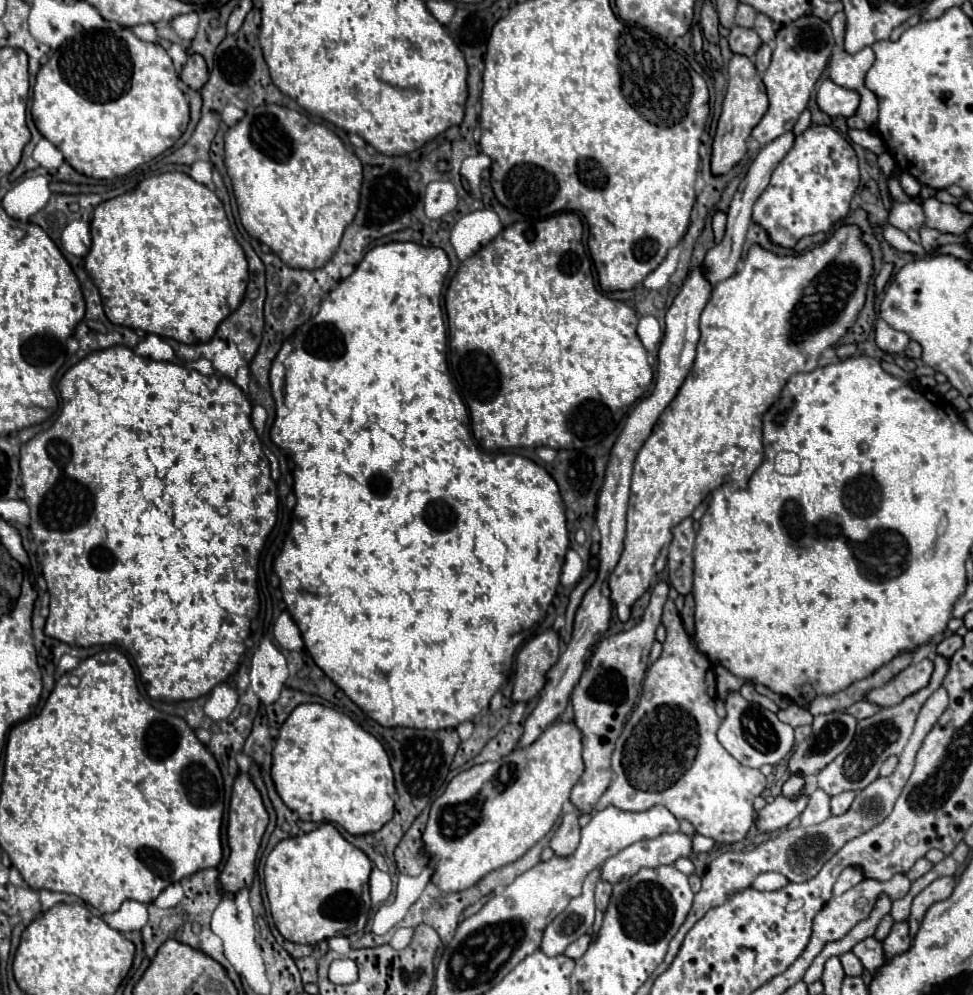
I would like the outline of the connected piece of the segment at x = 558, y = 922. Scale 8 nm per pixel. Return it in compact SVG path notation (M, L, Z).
M601 867L593 869L585 883L583 883L583 893L575 897L567 909L557 915L543 933L541 941L541 951L549 957L561 955L567 945L577 941L583 933L589 933L595 921L595 901L593 901L593 891L597 881L601 879Z

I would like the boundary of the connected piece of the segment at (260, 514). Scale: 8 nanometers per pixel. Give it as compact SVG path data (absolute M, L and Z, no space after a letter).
M123 345L95 351L81 359L63 375L57 387L63 399L61 415L49 429L37 433L21 447L21 481L25 503L31 509L29 529L33 533L37 557L43 563L43 577L51 595L51 613L47 617L45 635L77 647L121 647L133 657L151 699L187 701L203 697L235 673L245 653L245 640L250 634L249 615L259 607L257 569L253 563L261 555L265 541L277 523L277 485L269 475L267 459L251 425L251 403L229 377L217 373L205 377L195 369L187 369L177 363L141 357Z

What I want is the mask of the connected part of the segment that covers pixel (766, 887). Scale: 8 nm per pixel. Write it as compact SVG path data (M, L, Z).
M761 873L755 881L753 881L753 887L757 891L775 891L775 889L781 889L789 883L787 877L783 877L781 873Z

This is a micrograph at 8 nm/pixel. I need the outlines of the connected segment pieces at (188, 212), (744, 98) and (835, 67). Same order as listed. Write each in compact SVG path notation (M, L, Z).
M173 171L143 179L137 189L97 205L91 235L93 245L85 257L85 271L101 293L107 319L115 325L197 345L211 341L219 321L229 317L245 297L247 259L231 231L223 203L185 173Z
M739 53L733 55L727 71L729 71L729 85L727 85L727 93L725 93L725 101L723 101L723 113L719 117L715 141L713 141L711 169L715 175L727 173L733 165L737 165L743 159L743 155L747 151L747 139L749 139L753 127L761 121L761 117L765 115L765 111L769 107L763 79L759 77L755 63L749 57L743 57Z
M839 51L839 55L833 55L829 61L829 79L839 87L859 91L865 87L865 75L867 69L871 69L873 61L873 51L859 51L855 55Z

